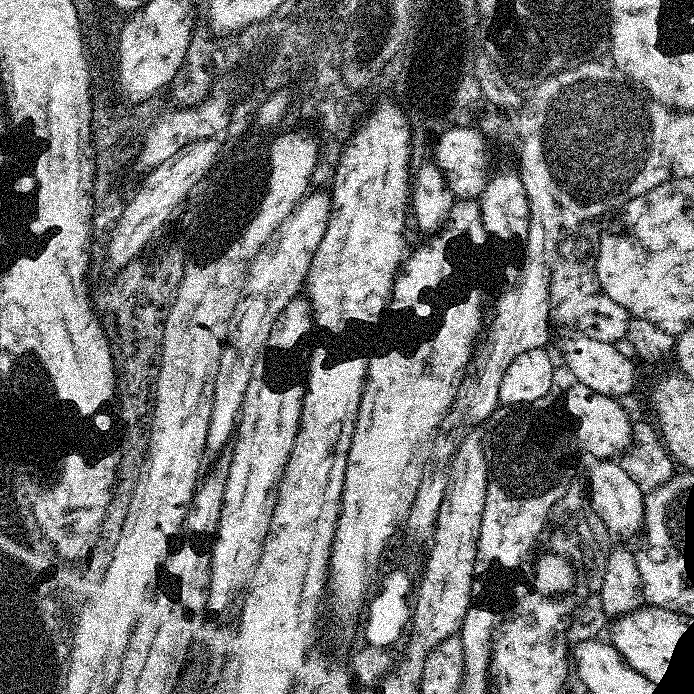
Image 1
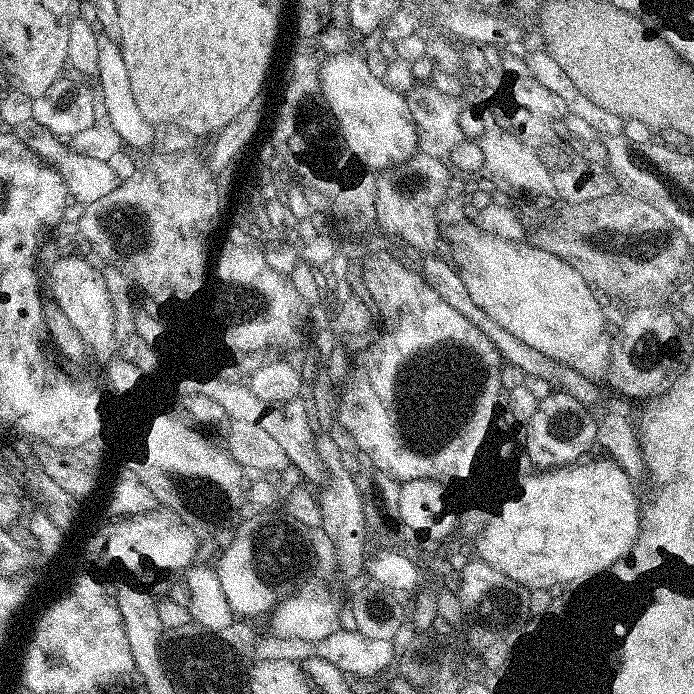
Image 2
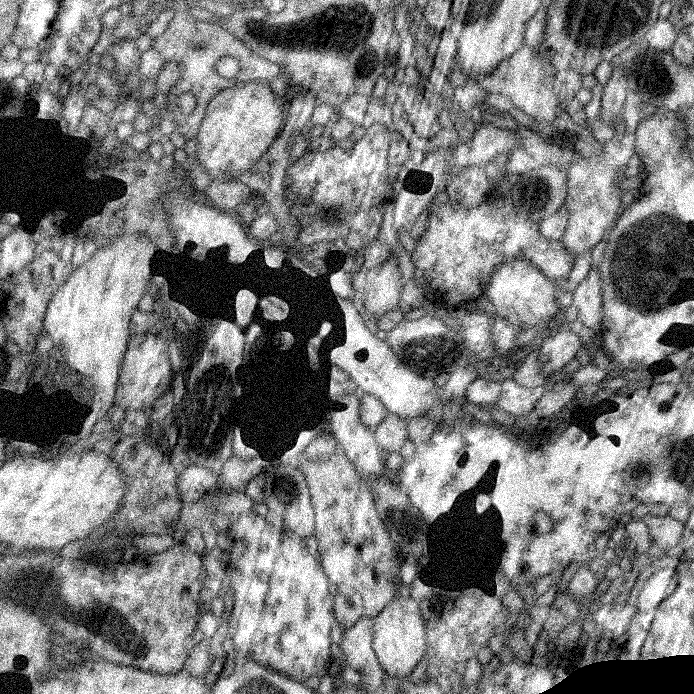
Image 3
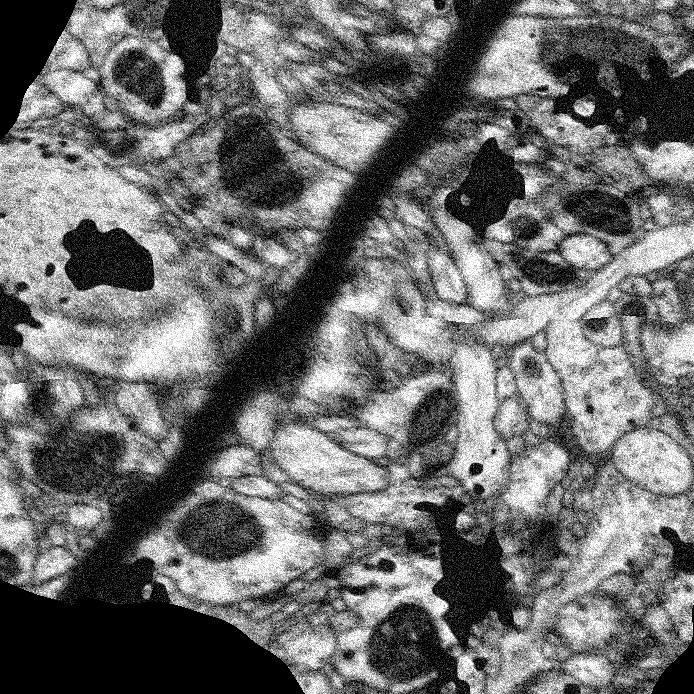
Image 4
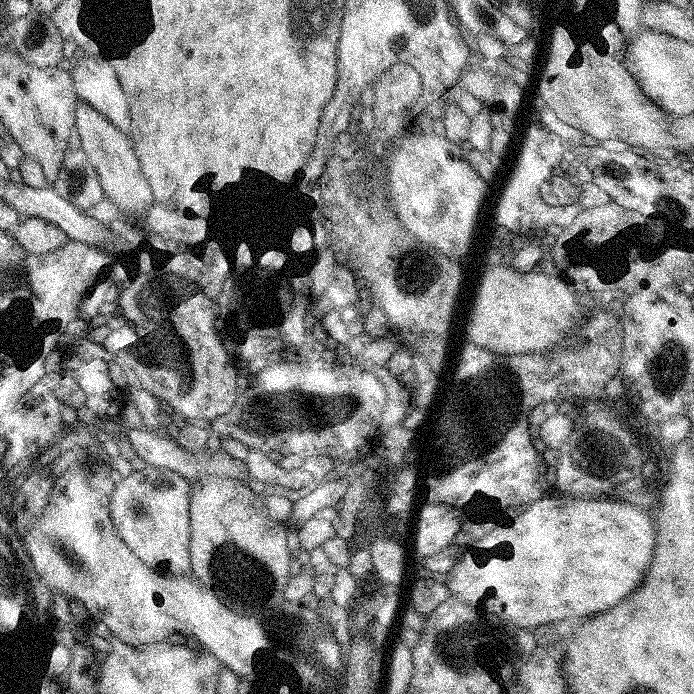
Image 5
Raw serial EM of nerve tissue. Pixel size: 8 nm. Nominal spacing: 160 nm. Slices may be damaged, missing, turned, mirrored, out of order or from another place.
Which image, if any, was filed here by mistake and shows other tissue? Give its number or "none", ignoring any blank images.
1

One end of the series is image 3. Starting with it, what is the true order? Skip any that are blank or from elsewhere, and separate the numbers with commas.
3, 4, 2, 5

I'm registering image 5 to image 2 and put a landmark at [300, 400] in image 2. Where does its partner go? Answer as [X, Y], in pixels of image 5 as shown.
[366, 490]

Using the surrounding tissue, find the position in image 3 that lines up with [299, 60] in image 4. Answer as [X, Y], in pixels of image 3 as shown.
[197, 55]

